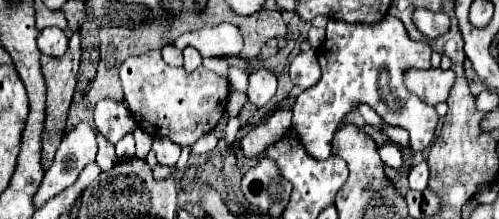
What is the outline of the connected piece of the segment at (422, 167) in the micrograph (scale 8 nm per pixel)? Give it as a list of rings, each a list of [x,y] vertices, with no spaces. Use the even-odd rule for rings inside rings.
[[[426,162],[414,164],[408,174],[408,182],[412,190],[424,190],[428,186],[428,164]]]

